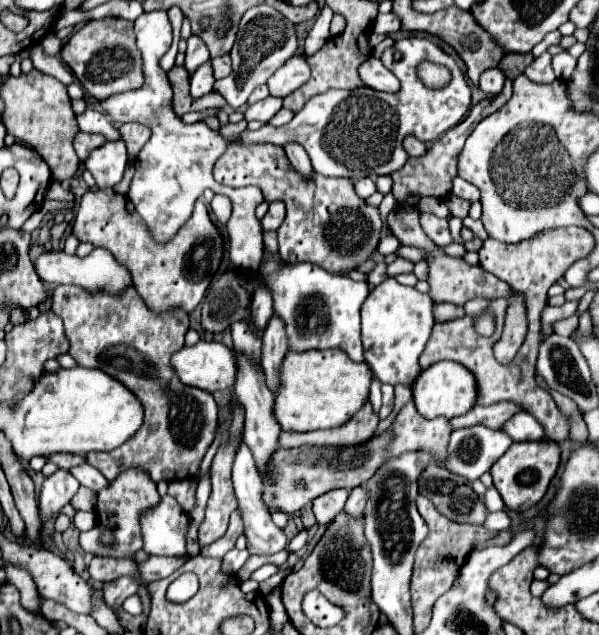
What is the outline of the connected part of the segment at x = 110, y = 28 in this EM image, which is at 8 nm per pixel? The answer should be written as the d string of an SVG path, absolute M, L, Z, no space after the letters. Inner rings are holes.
M120 17L90 21L80 31L76 31L62 47L62 61L66 61L66 65L72 69L84 91L88 91L92 97L106 99L114 93L132 91L144 85L142 57L136 47L136 35L132 25L132 21Z

